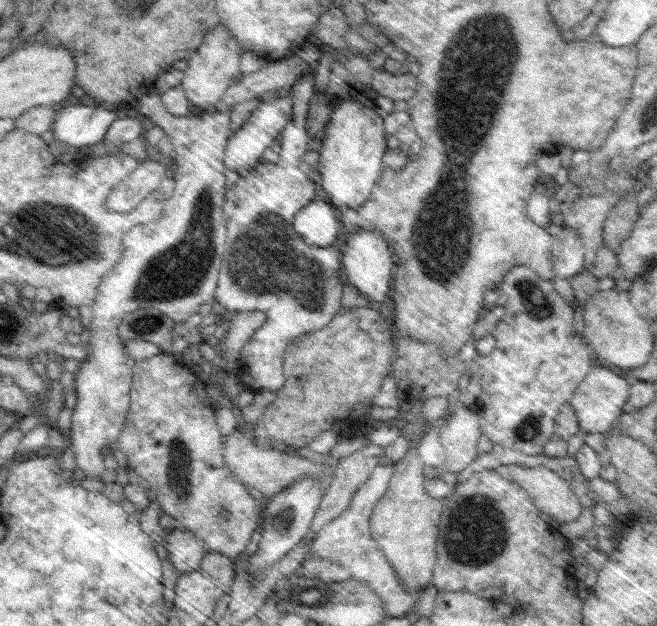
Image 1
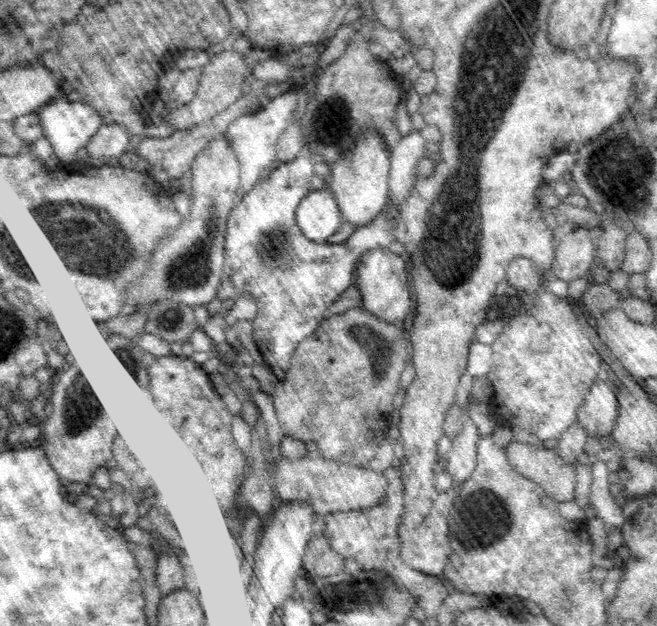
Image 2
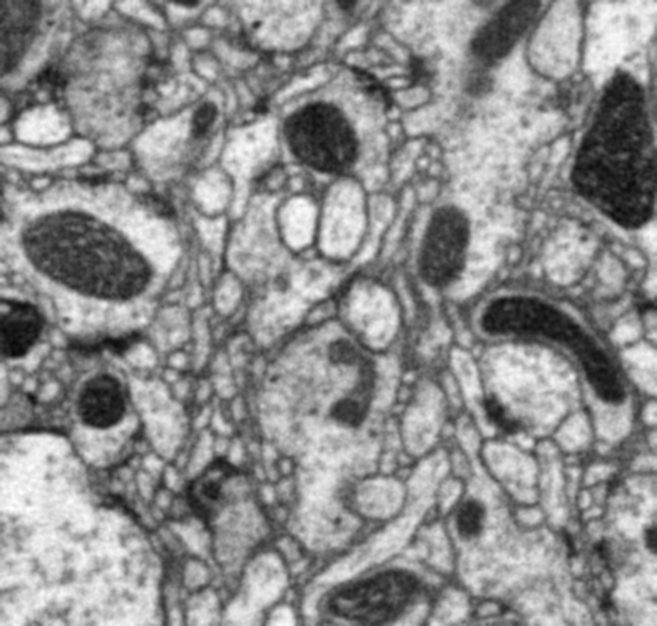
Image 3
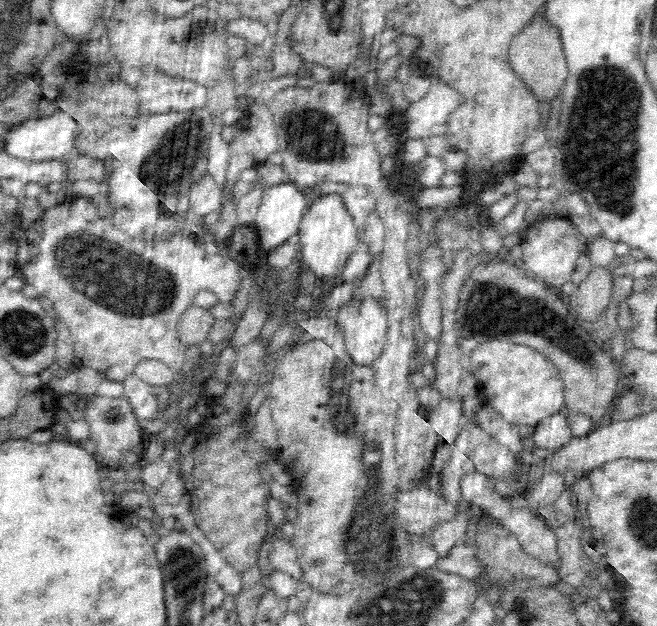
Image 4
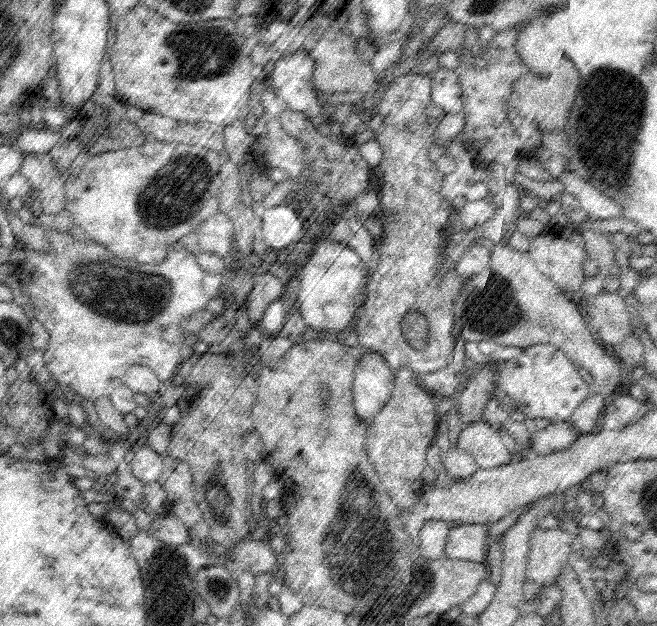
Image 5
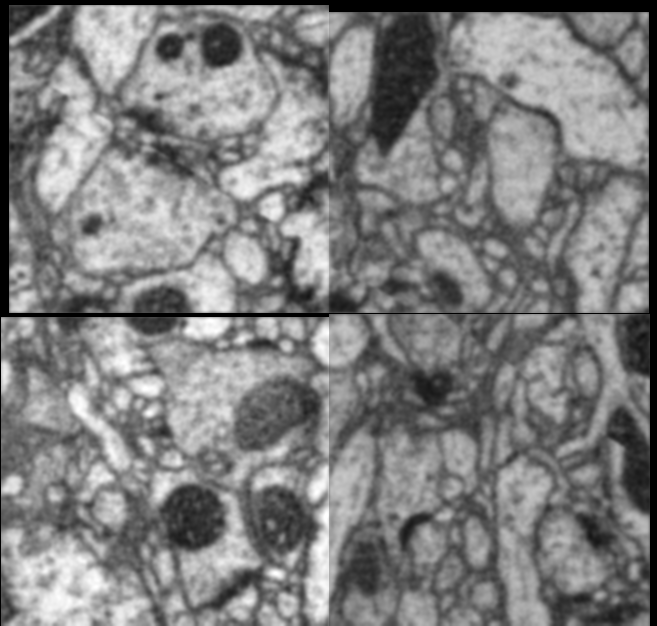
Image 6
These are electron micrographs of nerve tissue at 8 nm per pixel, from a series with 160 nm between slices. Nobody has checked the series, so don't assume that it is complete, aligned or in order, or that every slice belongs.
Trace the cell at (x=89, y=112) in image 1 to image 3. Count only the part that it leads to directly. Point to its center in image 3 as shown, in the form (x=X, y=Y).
(x=44, y=126)

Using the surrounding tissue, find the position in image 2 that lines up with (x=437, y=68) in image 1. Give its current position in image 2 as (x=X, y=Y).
(x=453, y=59)

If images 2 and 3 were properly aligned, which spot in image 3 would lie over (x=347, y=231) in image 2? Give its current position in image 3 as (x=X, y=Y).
(x=334, y=238)

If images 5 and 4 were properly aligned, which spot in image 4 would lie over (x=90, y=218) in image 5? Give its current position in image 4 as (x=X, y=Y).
(x=104, y=216)

